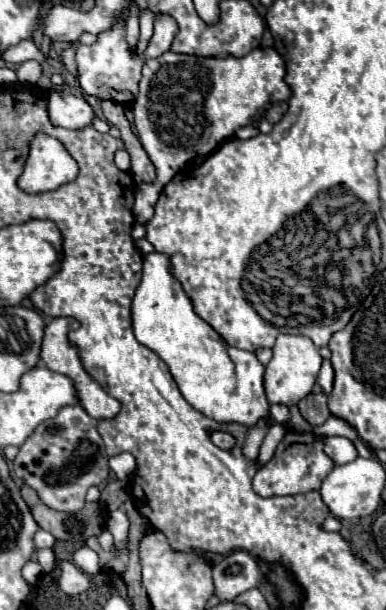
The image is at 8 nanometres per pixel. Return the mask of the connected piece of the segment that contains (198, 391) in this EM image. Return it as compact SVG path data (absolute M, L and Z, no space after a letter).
M164 253L144 255L144 271L140 287L132 301L132 319L136 339L158 353L172 367L184 399L218 423L240 423L254 427L260 419L274 425L270 403L264 395L264 365L254 353L230 347L192 307L192 299L182 289L180 281L170 273L170 259Z

